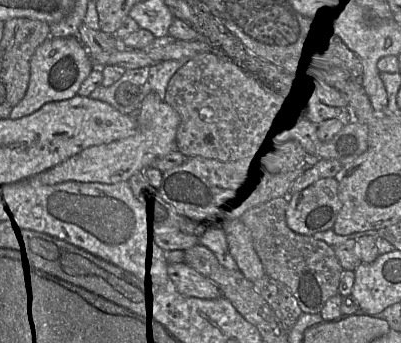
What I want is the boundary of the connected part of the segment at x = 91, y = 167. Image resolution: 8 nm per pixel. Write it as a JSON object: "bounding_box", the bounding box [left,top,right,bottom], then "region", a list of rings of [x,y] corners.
{"bounding_box":[32,92,180,185],"region":[[[151,92],[144,97],[137,122],[137,131],[132,136],[108,144],[88,147],[32,178],[36,178],[36,181],[44,185],[55,185],[66,181],[100,182],[104,184],[128,182],[129,178],[136,172],[152,167],[153,161],[157,158],[178,150],[176,135],[180,116],[172,106],[161,100],[156,93]]]}

